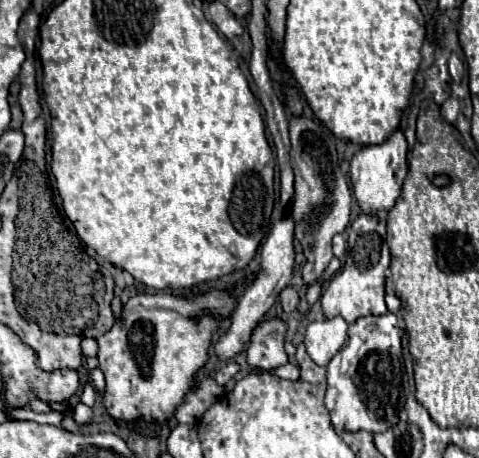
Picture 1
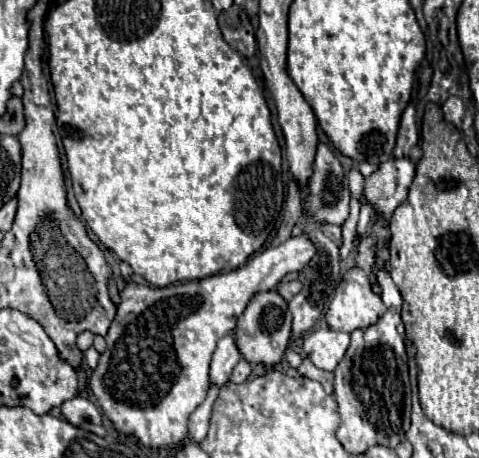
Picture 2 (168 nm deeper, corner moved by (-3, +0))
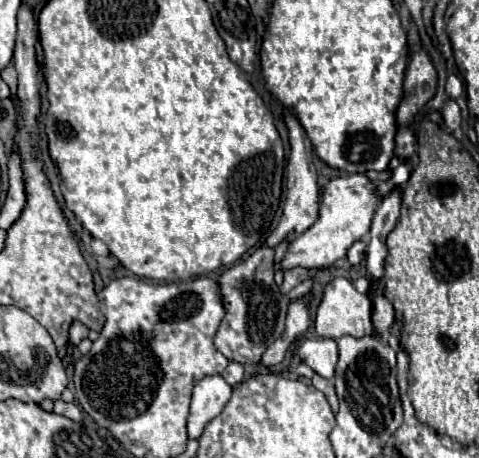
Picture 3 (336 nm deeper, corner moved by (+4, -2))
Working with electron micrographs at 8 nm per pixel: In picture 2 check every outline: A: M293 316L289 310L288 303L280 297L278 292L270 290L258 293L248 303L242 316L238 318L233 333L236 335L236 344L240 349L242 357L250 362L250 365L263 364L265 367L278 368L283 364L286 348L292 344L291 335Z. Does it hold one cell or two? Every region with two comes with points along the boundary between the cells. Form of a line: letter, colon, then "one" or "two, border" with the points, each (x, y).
A: one

